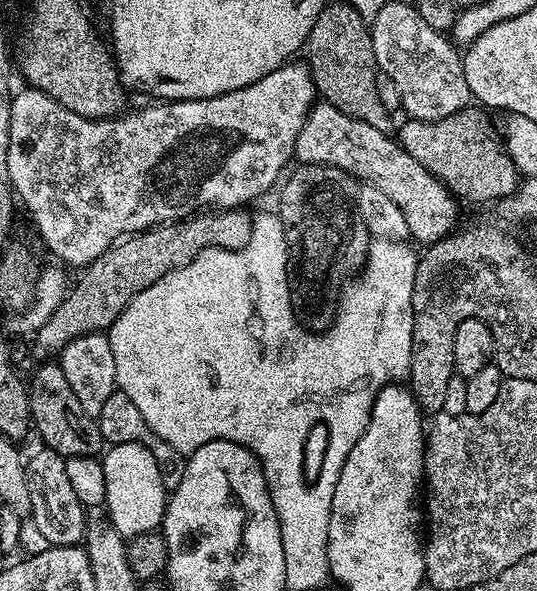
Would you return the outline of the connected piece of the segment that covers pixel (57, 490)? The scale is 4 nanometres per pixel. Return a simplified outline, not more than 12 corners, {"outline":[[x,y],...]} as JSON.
{"outline":[[26,458],[30,516],[51,547],[79,545],[88,514],[65,458]]}

